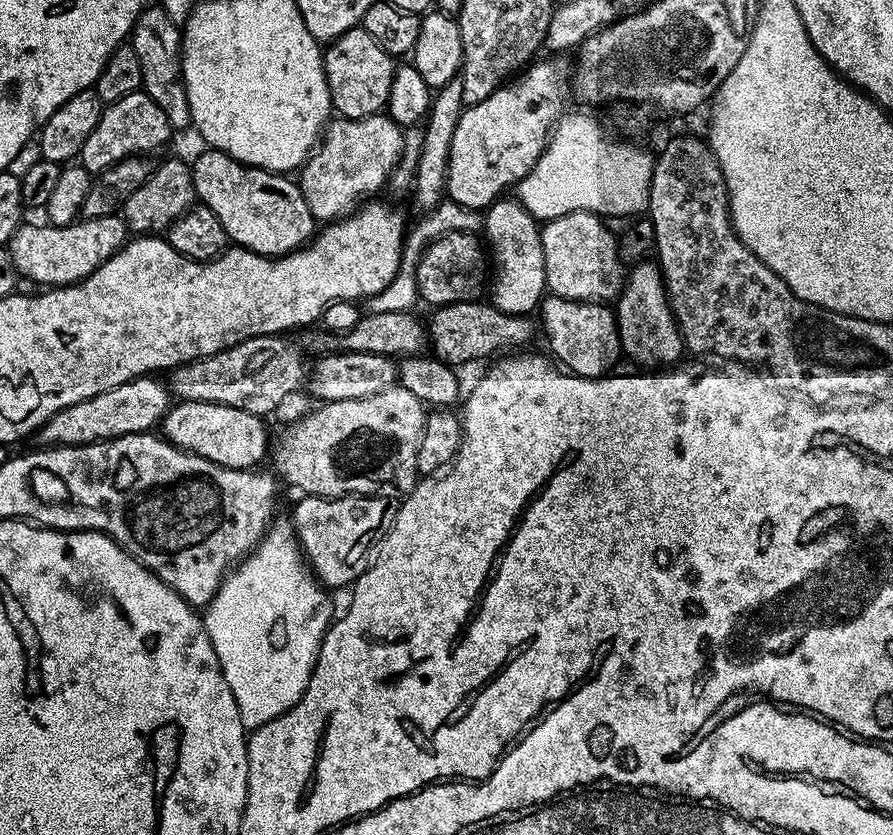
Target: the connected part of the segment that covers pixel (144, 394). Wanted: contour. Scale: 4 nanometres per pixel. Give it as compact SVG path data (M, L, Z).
M152 374L139 376L130 382L122 382L122 386L94 394L94 398L66 406L66 410L58 410L58 414L54 414L38 429L39 443L44 446L96 444L99 440L133 436L139 432L151 433L174 404L169 385L156 379L160 378Z

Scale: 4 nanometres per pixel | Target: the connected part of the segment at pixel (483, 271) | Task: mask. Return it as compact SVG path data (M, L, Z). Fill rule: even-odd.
M448 230L437 235L420 253L416 270L419 299L431 306L457 304L467 300L479 301L483 292L485 295L489 276L490 256L485 241L475 231Z

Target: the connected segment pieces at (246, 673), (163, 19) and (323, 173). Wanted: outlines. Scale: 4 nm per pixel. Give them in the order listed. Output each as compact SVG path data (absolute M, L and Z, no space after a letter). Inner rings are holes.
M288 522L275 524L265 531L260 543L224 577L214 598L202 612L204 629L206 634L210 634L214 654L218 654L226 686L230 686L230 694L234 694L234 702L238 702L238 714L248 730L260 728L299 702L310 682L324 635L328 633L333 619L329 589L317 581L308 567L295 528Z
M153 6L145 10L136 20L130 37L130 47L138 54L138 62L142 66L143 91L147 92L166 114L173 129L188 128L192 123L188 95L184 89L184 81L180 71L182 55L182 32L178 24L171 20L170 14L162 6Z
M387 114L368 116L365 120L340 118L337 121L332 141L324 149L313 151L298 172L306 206L310 206L310 214L317 222L343 218L365 198L375 197L379 193L376 191L395 170L400 151L404 148L404 140L400 137L401 125L395 124Z

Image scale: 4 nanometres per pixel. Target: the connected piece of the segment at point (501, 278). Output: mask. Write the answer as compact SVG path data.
M501 198L489 205L482 220L484 238L492 259L490 302L503 313L529 315L537 309L546 288L541 227L517 199L507 199Z

